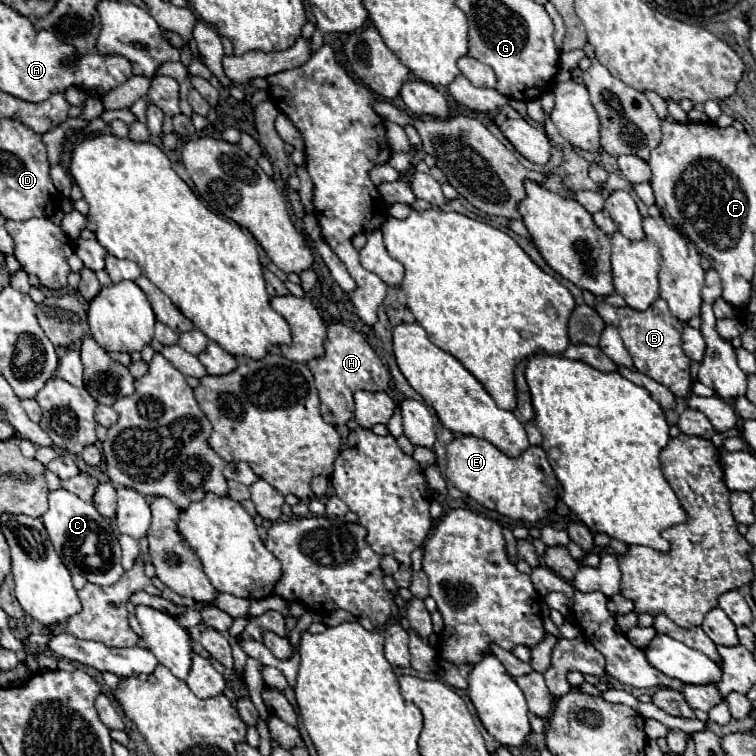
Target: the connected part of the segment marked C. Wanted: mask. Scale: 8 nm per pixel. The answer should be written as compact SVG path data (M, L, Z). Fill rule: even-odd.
M60 488L48 494L48 512L42 516L46 532L52 540L56 554L68 566L70 572L82 572L88 582L108 586L114 584L124 568L122 568L122 548L114 534L112 524L100 516L92 502L80 500L76 494ZM94 546L94 548L92 548Z

